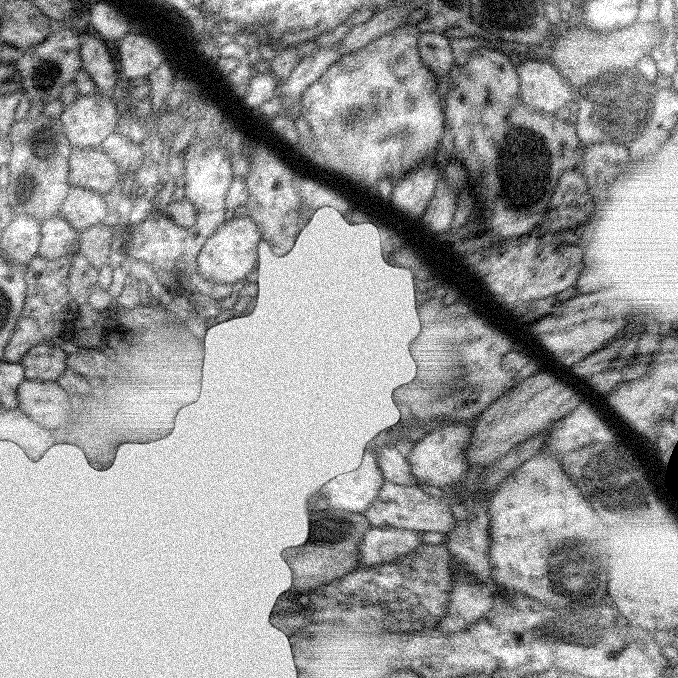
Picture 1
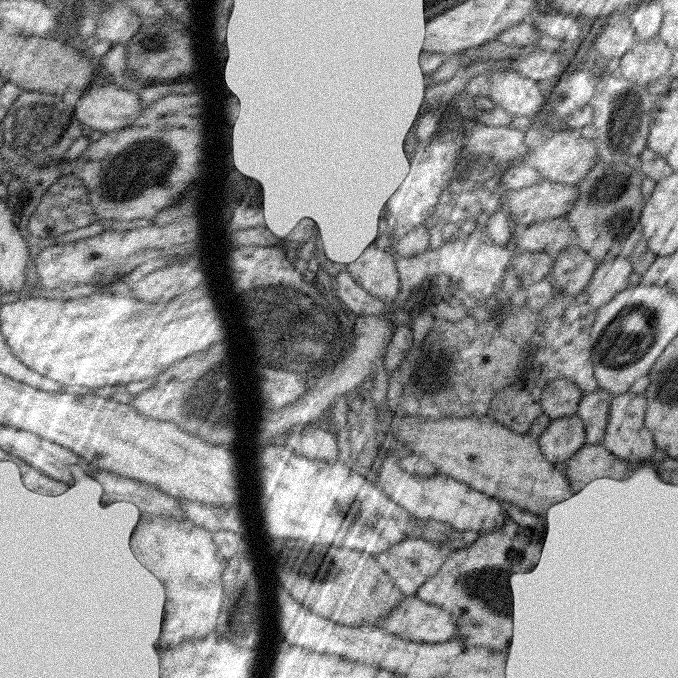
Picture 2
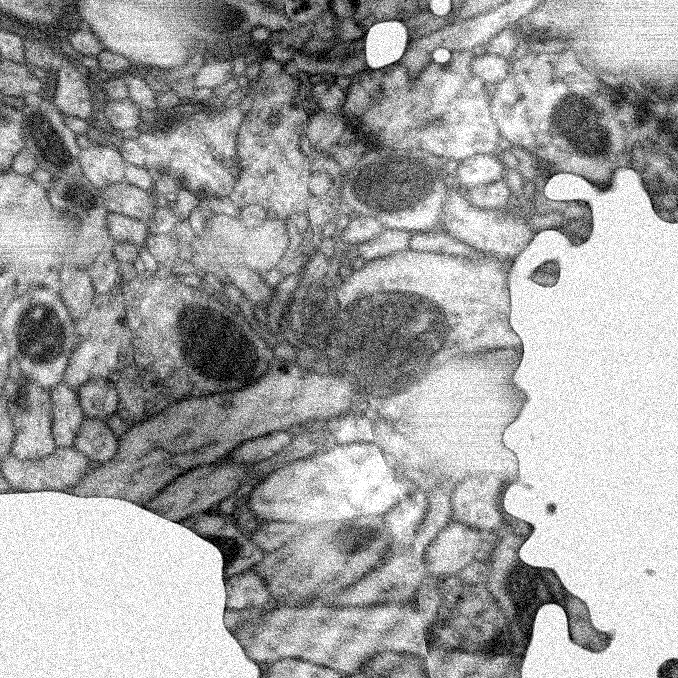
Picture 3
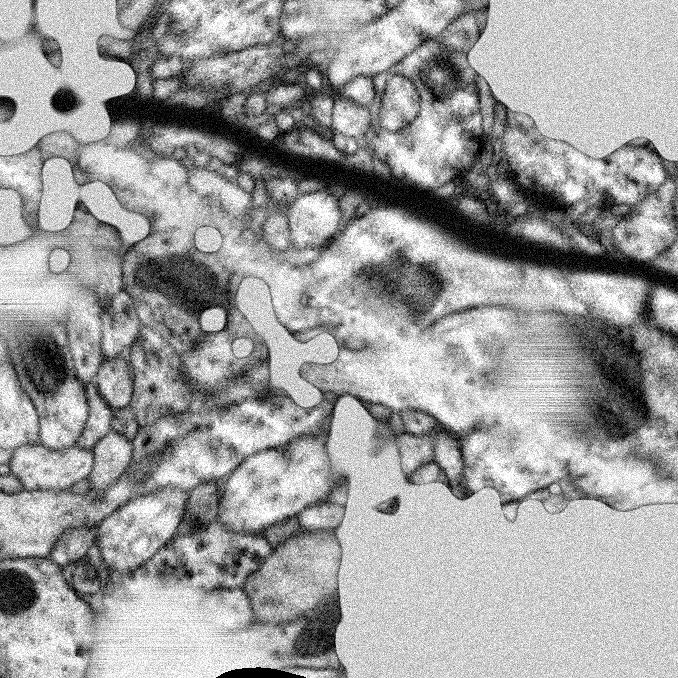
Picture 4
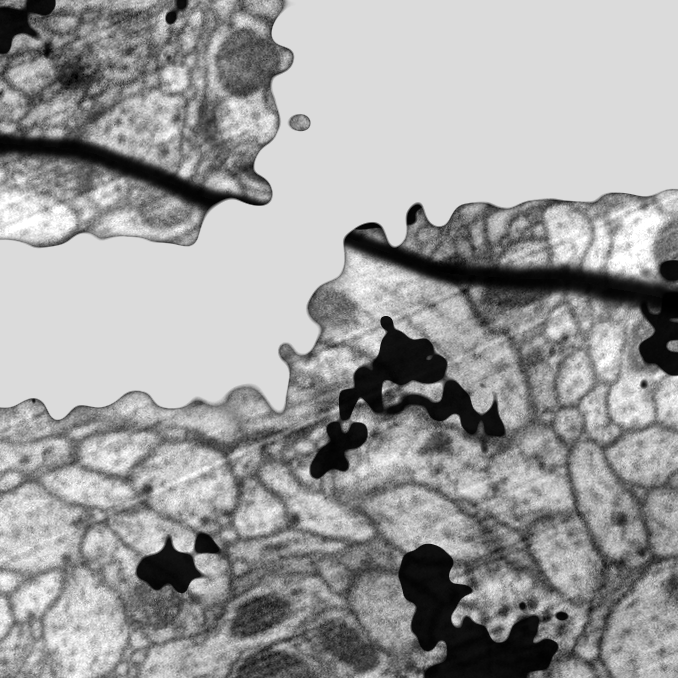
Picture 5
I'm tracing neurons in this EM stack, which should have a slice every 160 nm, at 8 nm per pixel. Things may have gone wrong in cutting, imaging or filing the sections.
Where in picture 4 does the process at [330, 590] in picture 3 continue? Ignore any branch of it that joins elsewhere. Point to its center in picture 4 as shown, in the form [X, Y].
[292, 580]

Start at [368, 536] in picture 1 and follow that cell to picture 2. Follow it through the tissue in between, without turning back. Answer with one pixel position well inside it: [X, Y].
[474, 666]

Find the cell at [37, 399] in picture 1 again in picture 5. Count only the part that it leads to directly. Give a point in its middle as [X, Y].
[612, 515]

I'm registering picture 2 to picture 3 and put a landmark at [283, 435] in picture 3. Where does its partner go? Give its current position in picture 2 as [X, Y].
[395, 464]

